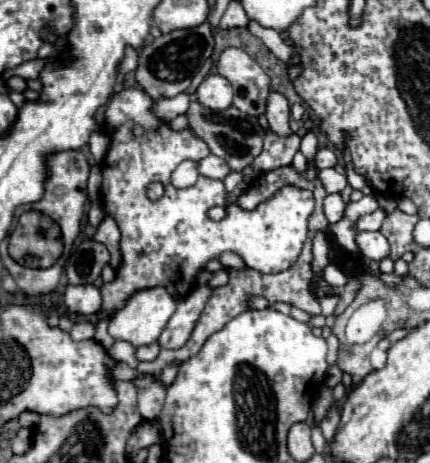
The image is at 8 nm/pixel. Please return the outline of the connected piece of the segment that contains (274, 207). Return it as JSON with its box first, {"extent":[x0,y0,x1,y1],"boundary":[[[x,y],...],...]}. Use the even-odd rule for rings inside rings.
{"extent":[97,86,315,320],"boundary":[[[137,86],[125,88],[113,96],[105,110],[103,134],[109,138],[109,150],[103,160],[101,198],[107,214],[121,230],[121,264],[111,282],[103,282],[103,304],[97,320],[111,318],[137,290],[163,286],[167,292],[183,300],[195,288],[197,274],[205,270],[209,260],[223,252],[235,252],[243,262],[259,272],[277,274],[287,270],[301,254],[307,240],[307,224],[315,208],[313,192],[295,186],[283,186],[269,200],[253,210],[243,210],[235,202],[227,202],[227,190],[221,180],[199,176],[199,180],[183,190],[173,188],[171,174],[183,162],[199,162],[209,156],[207,144],[193,130],[173,130],[163,118],[153,114],[153,98]],[[161,182],[165,194],[159,200],[147,198],[147,186]],[[211,206],[225,206],[227,216],[219,222],[207,218]]]}

